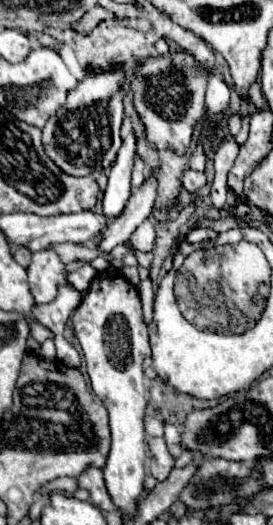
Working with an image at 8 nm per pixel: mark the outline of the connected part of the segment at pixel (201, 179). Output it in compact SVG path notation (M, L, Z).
M191 169L185 171L185 175L183 175L183 187L185 187L191 195L195 195L203 185L207 185L205 173L197 173L197 171L191 171Z

